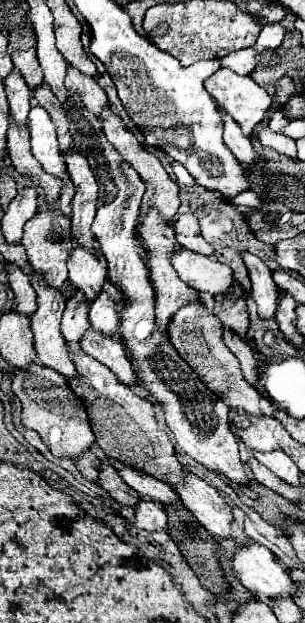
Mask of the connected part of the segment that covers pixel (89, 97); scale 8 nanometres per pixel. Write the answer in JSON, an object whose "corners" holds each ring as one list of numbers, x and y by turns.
{"corners":[[70,67,68,75,66,75,66,85,68,85,70,91,74,91,74,93,80,95,80,99,86,105,86,109,90,113,94,113,96,117,100,117,102,111,106,111,106,107,108,107,106,91,94,81,94,77,82,75,78,69]]}

